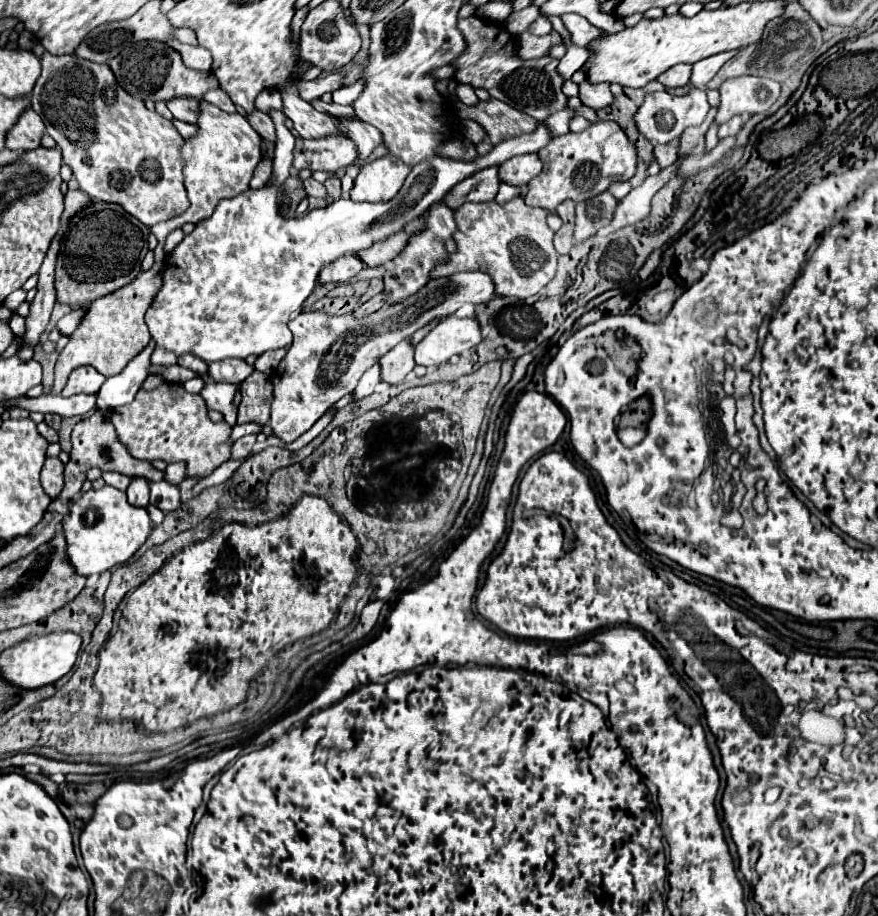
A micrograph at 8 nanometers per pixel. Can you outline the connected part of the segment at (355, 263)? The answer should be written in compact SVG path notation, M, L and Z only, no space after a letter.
M346 255L346 257L340 257L338 261L332 261L330 265L326 265L320 271L318 281L320 283L342 283L342 281L352 279L362 267L364 265L356 255Z

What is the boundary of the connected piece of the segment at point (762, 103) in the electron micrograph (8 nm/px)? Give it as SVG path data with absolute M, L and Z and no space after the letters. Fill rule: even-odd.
M736 77L724 81L720 87L720 107L716 113L716 125L726 123L734 115L754 115L770 109L780 97L780 83L768 77Z

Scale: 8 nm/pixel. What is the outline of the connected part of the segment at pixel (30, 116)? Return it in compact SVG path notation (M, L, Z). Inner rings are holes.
M26 109L18 123L6 133L6 147L12 151L30 151L34 147L40 147L40 137L44 133L44 123L42 119L32 111Z

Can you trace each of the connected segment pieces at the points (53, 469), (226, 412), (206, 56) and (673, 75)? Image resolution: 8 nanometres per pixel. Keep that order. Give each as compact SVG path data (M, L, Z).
M52 457L52 459L46 459L44 467L42 467L42 473L40 473L40 481L42 481L42 487L44 491L56 499L56 495L62 491L64 487L64 465L58 457Z
M208 383L200 391L200 395L206 399L208 409L216 409L224 416L230 426L236 425L236 405L234 405L234 393L236 385L230 383Z
M170 39L166 41L166 45L170 45L172 49L176 49L184 61L186 67L192 67L192 69L200 69L200 71L208 71L210 65L212 65L212 57L210 57L210 51L208 49L202 49L200 45L186 45L178 39Z
M684 63L684 65L676 65L668 71L664 71L658 81L666 87L682 87L682 85L688 85L690 83L690 73L692 73L692 65L690 63Z

